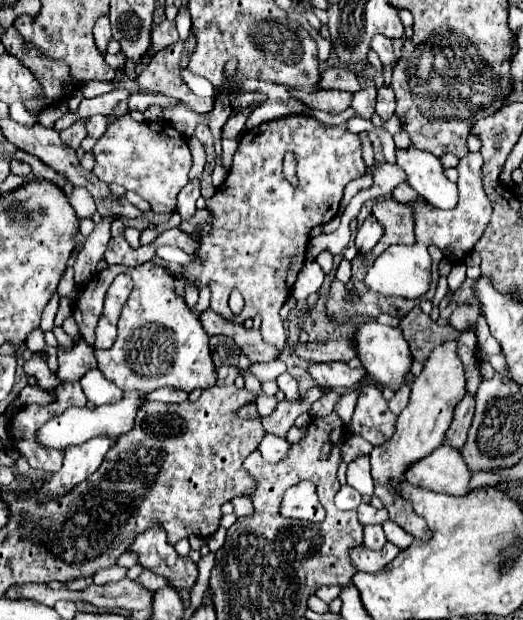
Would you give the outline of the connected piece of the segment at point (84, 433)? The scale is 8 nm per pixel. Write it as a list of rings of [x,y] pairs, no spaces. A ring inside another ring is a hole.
[[[124,392],[124,398],[116,404],[104,404],[96,406],[94,410],[90,408],[68,408],[64,414],[56,416],[50,420],[46,426],[40,428],[38,432],[38,442],[50,446],[50,448],[66,448],[70,444],[82,444],[90,440],[92,436],[98,436],[102,432],[110,436],[120,436],[122,432],[128,432],[134,424],[134,412],[138,410],[138,404],[142,404],[142,394],[138,392]]]

